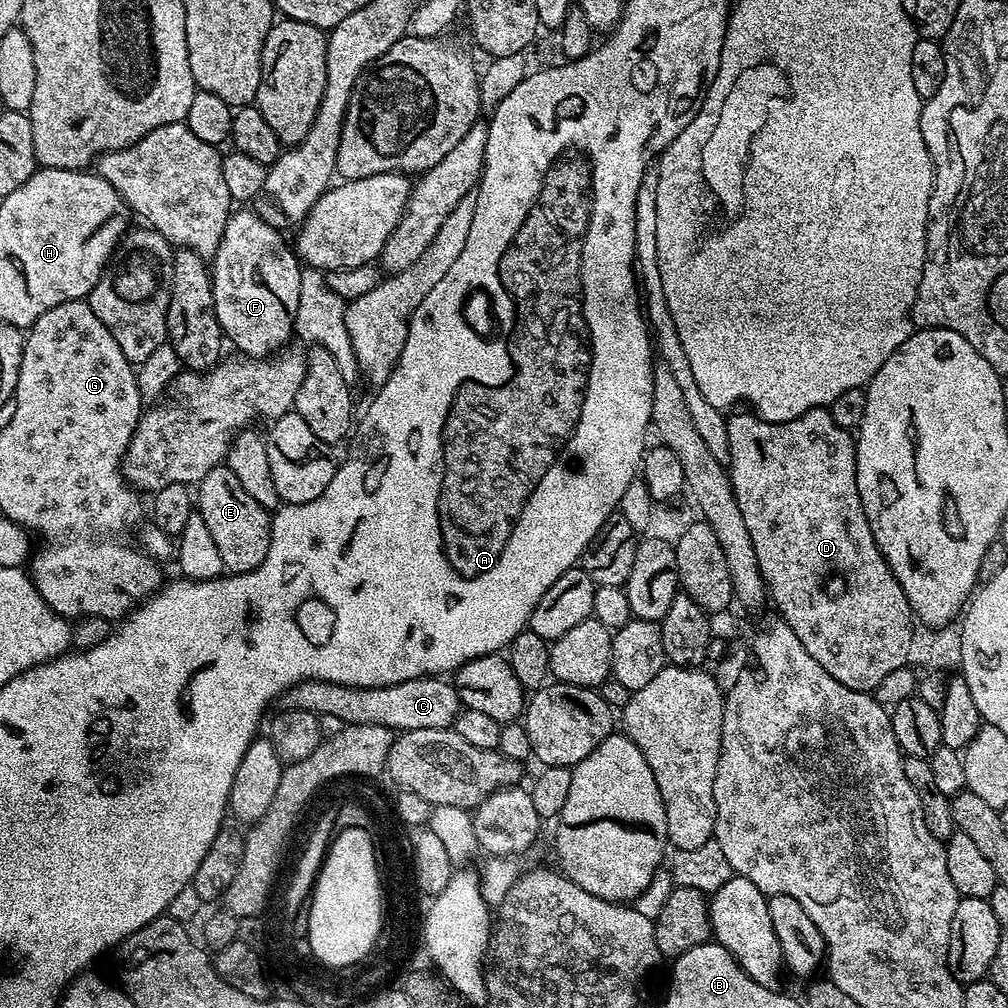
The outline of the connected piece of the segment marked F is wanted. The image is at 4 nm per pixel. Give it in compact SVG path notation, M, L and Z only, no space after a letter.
M236 210L228 217L222 242L211 257L214 310L220 331L237 353L267 358L293 339L302 264L284 236L255 211Z

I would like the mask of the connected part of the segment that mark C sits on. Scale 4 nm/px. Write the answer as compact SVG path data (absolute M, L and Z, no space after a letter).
M419 676L410 682L398 682L385 688L347 688L325 680L304 680L295 688L288 688L274 701L282 712L315 712L317 716L334 714L345 724L373 724L386 726L397 733L410 730L438 730L452 728L462 705L455 683L439 676Z

